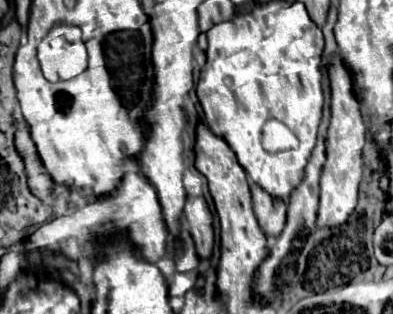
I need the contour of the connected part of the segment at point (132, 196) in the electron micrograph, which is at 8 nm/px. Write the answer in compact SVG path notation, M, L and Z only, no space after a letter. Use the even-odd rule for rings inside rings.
M142 172L126 174L120 186L110 196L104 196L88 206L80 206L80 210L72 212L70 216L62 216L44 224L28 238L26 244L28 248L58 250L66 254L70 260L78 260L80 256L92 258L96 256L98 234L104 234L110 230L126 230L130 242L138 248L138 254L148 262L158 262L166 256L168 226L158 200L158 192Z

